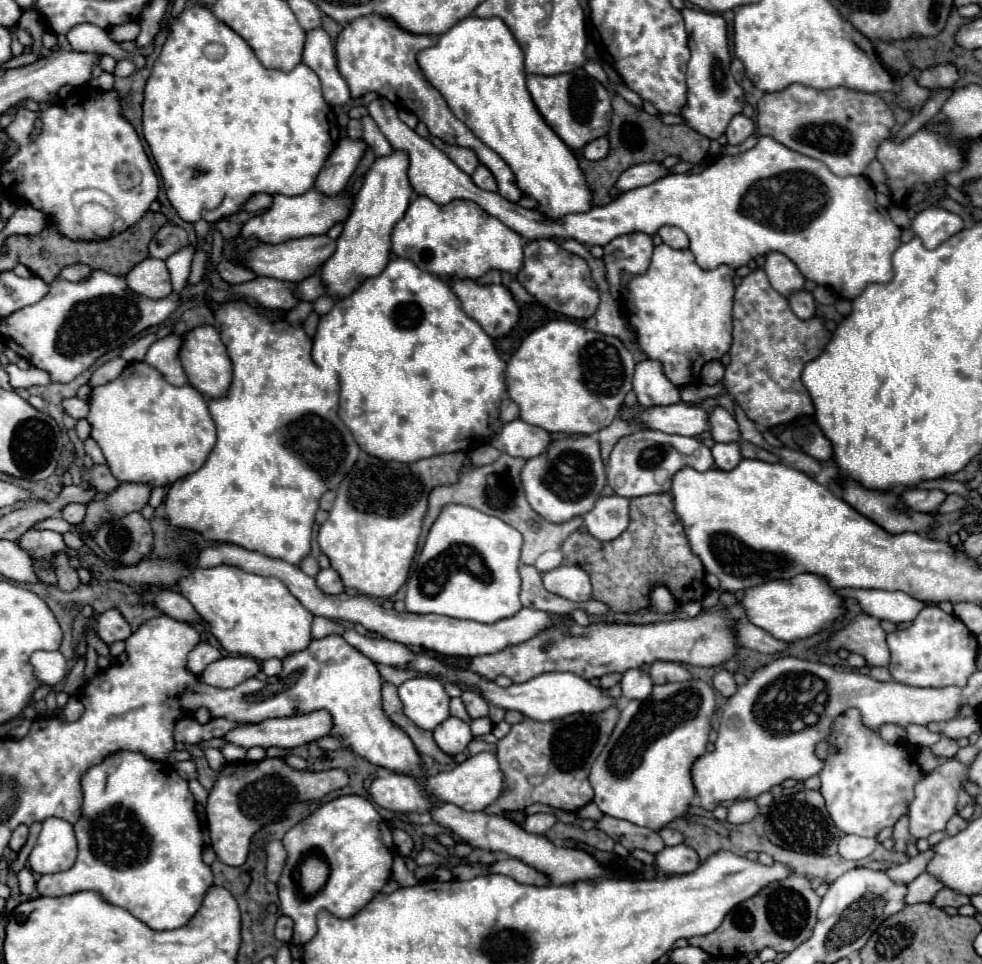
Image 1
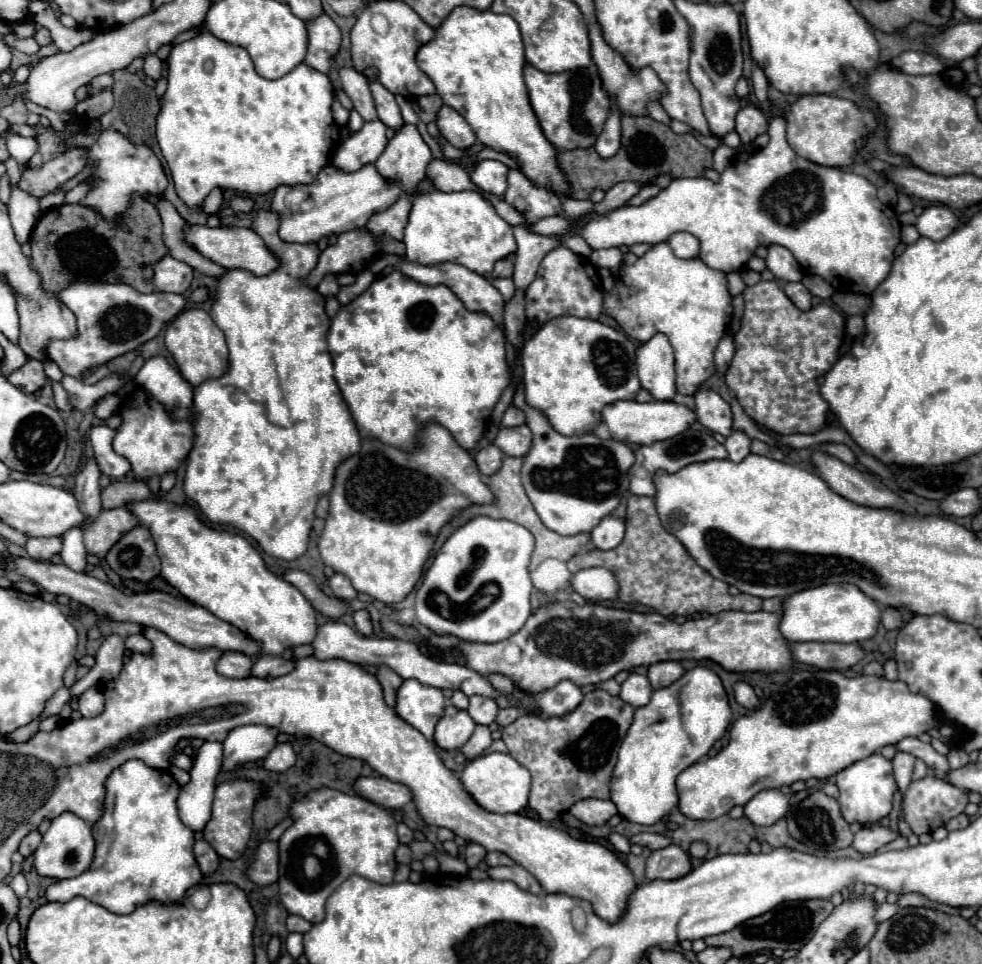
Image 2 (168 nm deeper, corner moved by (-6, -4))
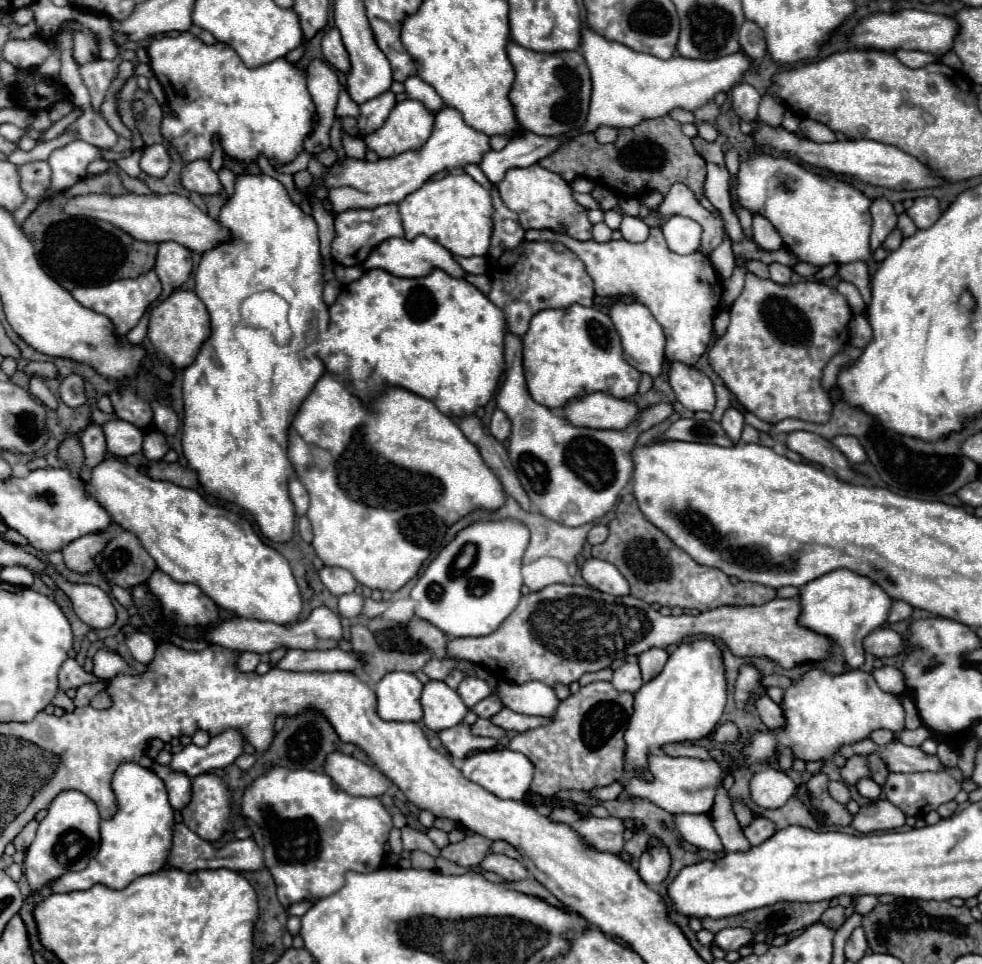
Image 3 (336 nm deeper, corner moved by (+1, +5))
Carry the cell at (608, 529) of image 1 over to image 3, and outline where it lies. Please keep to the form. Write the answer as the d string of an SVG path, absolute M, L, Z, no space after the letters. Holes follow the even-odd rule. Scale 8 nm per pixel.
M594 525L592 531L588 533L588 543L590 543L590 545L600 545L600 543L606 541L606 537L608 537L608 527L604 527L604 525Z

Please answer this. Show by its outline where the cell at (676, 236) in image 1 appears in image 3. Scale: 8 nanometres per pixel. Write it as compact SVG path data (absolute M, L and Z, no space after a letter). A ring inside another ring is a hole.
M672 215L664 225L662 233L666 237L668 247L678 255L690 255L700 249L700 235L702 227L688 217Z

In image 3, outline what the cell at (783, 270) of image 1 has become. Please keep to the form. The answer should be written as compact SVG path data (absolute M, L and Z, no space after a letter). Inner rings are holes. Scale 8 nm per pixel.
M754 213L754 221L752 221L752 231L756 233L754 241L766 249L766 251L778 251L782 247L782 237L778 235L778 231L774 229L774 225L764 217Z

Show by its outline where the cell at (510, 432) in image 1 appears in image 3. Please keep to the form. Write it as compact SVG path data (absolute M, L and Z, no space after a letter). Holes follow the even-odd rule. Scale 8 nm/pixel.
M496 409L494 413L492 413L492 421L490 421L490 433L498 439L498 441L504 441L508 435L510 435L510 429L512 429L512 425L510 425L510 421L508 421L508 417L500 411L500 409Z

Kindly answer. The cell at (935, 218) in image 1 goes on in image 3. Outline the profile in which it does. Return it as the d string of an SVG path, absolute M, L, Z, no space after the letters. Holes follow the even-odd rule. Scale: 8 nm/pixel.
M918 197L914 199L914 205L906 213L916 223L918 229L928 229L938 221L940 205L936 197Z

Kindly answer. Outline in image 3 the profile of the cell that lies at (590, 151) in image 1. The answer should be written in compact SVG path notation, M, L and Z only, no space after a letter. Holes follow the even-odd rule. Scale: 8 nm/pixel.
M600 127L594 137L600 141L600 143L614 143L616 137L618 137L618 131L612 129L612 127Z

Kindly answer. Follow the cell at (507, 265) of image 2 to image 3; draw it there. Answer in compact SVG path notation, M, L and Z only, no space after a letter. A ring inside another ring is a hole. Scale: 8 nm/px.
M492 185L490 189L492 205L494 205L494 233L492 233L492 245L490 245L490 257L500 257L500 253L508 249L516 249L520 241L524 241L524 229L518 223L516 213L512 213L504 201L498 195L498 189Z

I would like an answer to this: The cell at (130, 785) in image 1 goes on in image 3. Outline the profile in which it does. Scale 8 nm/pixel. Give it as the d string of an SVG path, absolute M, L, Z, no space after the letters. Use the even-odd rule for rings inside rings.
M122 763L114 773L112 789L118 799L118 813L108 821L100 821L102 839L98 855L84 871L66 873L56 879L50 885L54 893L82 891L96 883L102 883L110 889L124 889L136 877L156 873L166 867L164 849L172 845L174 809L168 803L168 793L162 779L152 769L144 769L138 763Z

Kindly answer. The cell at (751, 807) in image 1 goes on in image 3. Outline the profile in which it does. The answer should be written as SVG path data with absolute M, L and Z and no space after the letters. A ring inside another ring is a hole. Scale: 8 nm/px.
M766 767L754 773L750 781L752 801L764 809L782 807L796 791L796 783L780 769Z

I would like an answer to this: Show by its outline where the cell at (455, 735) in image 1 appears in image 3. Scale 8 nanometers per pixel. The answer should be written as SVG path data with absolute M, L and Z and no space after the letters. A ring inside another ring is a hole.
M430 679L422 689L422 711L424 711L424 725L432 731L442 731L448 727L458 725L464 715L468 713L468 707L462 703L458 693L450 689L444 681Z

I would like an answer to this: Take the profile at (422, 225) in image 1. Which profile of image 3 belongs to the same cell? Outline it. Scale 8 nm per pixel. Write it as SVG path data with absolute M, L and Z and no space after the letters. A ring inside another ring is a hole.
M448 173L440 181L430 179L420 189L406 195L398 207L406 239L426 235L446 247L452 255L488 255L492 235L492 199L468 173Z

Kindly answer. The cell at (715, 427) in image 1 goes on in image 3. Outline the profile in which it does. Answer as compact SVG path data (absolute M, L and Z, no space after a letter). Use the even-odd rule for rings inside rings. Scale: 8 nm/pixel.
M674 361L668 371L676 399L690 411L712 411L716 403L712 381L698 369Z

